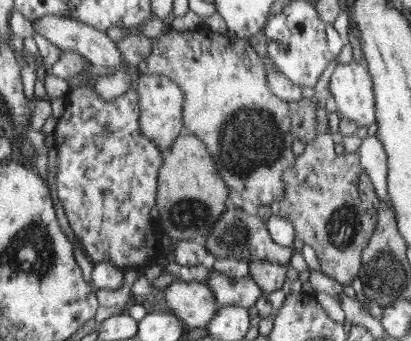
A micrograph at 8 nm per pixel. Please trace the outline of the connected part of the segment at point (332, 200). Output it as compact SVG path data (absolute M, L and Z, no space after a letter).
M325 108L318 110L317 136L305 145L304 152L295 160L294 166L286 170L286 184L283 196L270 204L271 216L286 218L296 229L296 236L309 244L321 265L321 273L337 281L343 287L351 285L358 276L363 259L362 250L378 224L380 200L370 176L363 170L358 153L335 154L332 141L329 114Z

